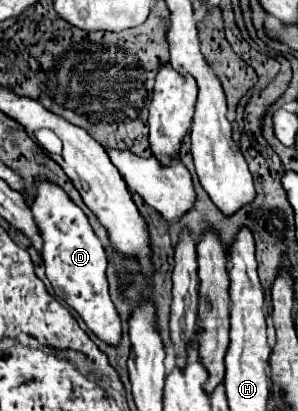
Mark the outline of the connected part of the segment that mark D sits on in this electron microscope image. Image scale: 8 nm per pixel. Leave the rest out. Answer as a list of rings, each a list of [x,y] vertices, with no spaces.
[[[51,182],[39,184],[39,194],[31,206],[31,212],[43,234],[43,262],[55,294],[83,318],[87,328],[99,340],[107,342],[109,346],[119,346],[121,318],[107,290],[107,258],[99,238],[89,226],[87,216],[75,202],[69,200],[69,196],[57,184]]]

